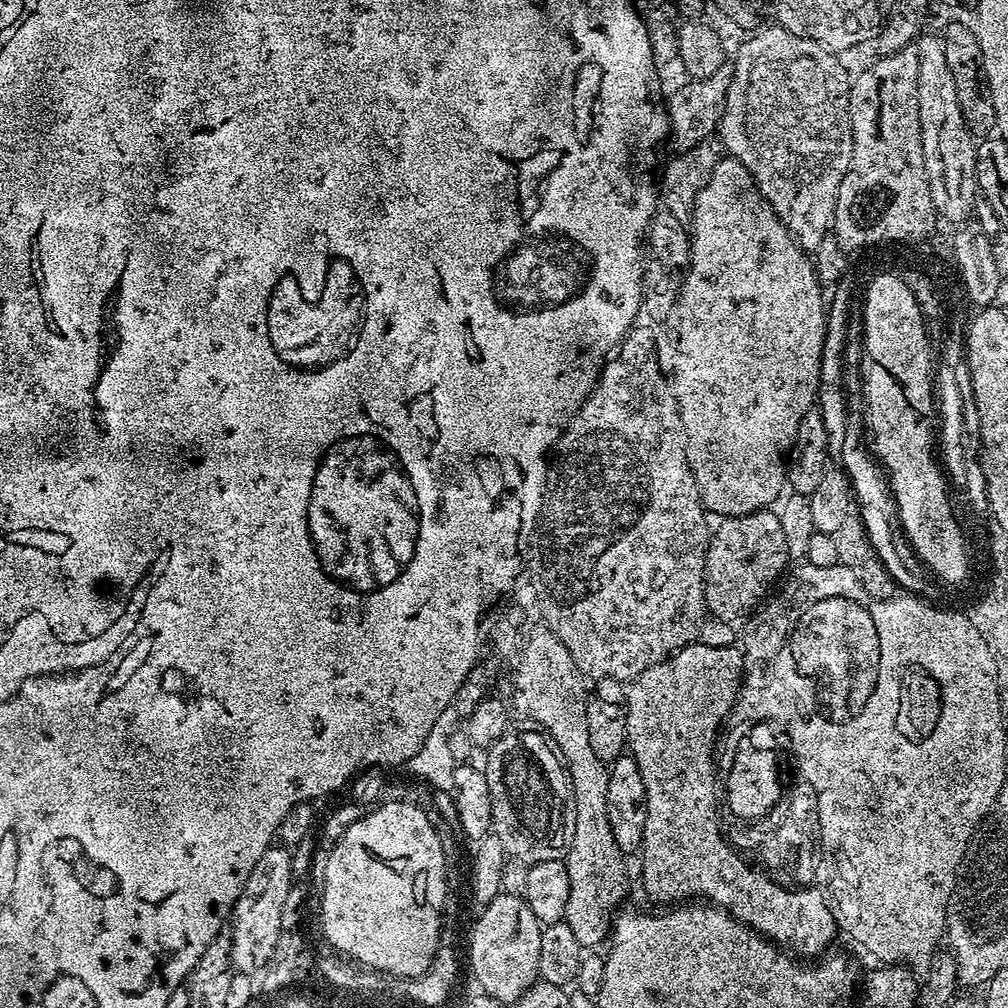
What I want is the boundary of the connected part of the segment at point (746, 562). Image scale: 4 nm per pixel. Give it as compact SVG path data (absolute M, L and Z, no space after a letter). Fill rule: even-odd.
M775 511L729 516L719 523L711 533L704 559L704 607L711 615L736 622L743 612L751 613L769 595L772 583L785 575L790 559L786 537Z

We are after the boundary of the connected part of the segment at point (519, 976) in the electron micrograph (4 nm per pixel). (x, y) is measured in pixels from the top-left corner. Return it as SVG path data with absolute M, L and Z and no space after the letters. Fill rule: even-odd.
M520 894L498 895L479 911L480 917L470 924L472 937L469 935L466 940L466 957L471 964L470 974L480 983L479 991L483 995L506 1006L515 1005L516 1000L526 994L526 990L536 983L540 975L538 954L542 947L542 925L538 918L534 918L534 910L530 910Z

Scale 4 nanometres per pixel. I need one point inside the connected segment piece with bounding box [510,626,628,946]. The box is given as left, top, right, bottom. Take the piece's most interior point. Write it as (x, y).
(548, 689)

